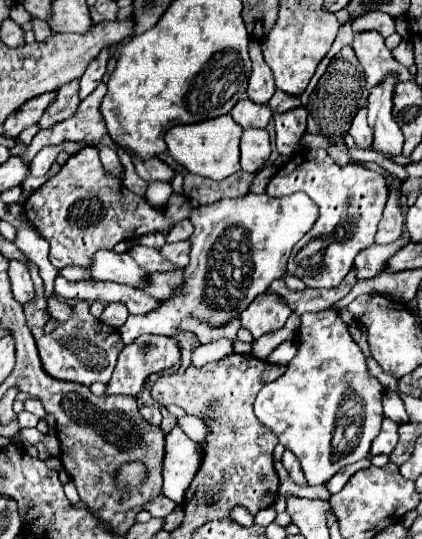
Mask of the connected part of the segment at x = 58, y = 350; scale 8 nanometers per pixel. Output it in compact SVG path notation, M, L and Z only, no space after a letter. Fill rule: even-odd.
M29 262L31 266L31 278L35 284L35 300L25 304L25 316L27 316L27 326L33 332L33 338L37 342L37 350L39 350L39 360L43 370L57 380L65 380L65 382L79 382L83 386L91 386L93 382L109 382L111 372L115 368L117 356L123 350L123 340L119 336L119 332L107 324L103 324L99 318L89 314L89 304L87 302L75 302L73 314L67 322L57 322L53 334L45 334L45 322L49 322L49 312L47 312L47 298L45 298L45 290L43 290L43 280L39 276L39 270L33 262Z

